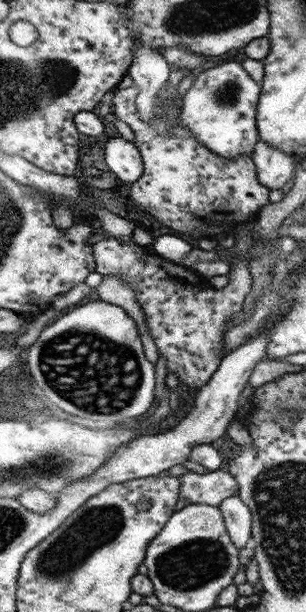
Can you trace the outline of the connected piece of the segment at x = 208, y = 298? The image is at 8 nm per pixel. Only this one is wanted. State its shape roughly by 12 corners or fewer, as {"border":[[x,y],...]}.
{"border":[[133,238],[95,243],[121,274],[158,357],[201,389],[225,356],[227,320],[253,287],[249,261],[215,289]]}

